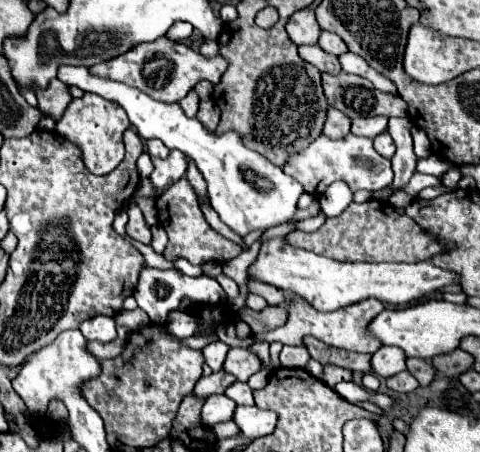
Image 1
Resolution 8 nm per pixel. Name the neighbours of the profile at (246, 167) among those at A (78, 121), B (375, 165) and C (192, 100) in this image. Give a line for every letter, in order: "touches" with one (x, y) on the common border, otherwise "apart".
A: touches (113, 101)
B: touches (293, 178)
C: touches (185, 112)

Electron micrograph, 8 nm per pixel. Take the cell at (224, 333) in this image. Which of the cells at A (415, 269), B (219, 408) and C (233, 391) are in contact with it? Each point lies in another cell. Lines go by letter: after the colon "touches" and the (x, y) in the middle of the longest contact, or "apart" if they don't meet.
A: touches (338, 308)
B: apart
C: apart

